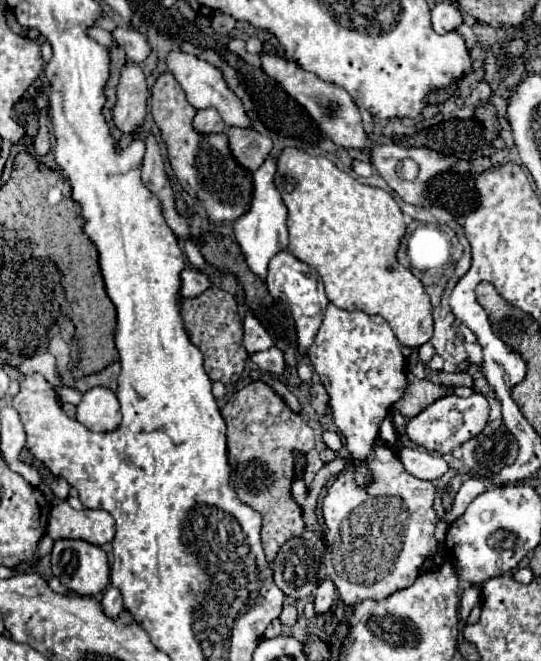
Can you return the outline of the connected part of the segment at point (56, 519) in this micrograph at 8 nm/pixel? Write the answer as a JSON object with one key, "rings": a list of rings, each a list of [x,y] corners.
{"rings":[[[66,501],[52,507],[46,533],[52,539],[86,539],[94,545],[104,545],[114,539],[114,517],[104,509],[72,509]]]}

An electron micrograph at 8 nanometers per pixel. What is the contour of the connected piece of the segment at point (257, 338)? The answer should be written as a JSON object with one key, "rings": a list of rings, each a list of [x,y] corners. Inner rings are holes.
{"rings":[[[250,311],[244,315],[244,347],[248,353],[268,351],[272,347],[270,333]]]}

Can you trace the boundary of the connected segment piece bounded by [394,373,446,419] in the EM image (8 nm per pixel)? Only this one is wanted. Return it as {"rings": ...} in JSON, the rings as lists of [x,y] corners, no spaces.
{"rings":[[[408,373],[408,387],[404,397],[394,405],[396,411],[400,411],[406,419],[412,419],[420,411],[424,411],[430,403],[446,395],[446,389],[440,385],[434,385],[430,379],[418,379],[412,373]]]}

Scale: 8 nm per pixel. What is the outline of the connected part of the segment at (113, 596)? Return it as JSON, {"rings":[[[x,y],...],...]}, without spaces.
{"rings":[[[110,585],[102,595],[102,605],[110,617],[116,617],[122,611],[122,593]]]}

